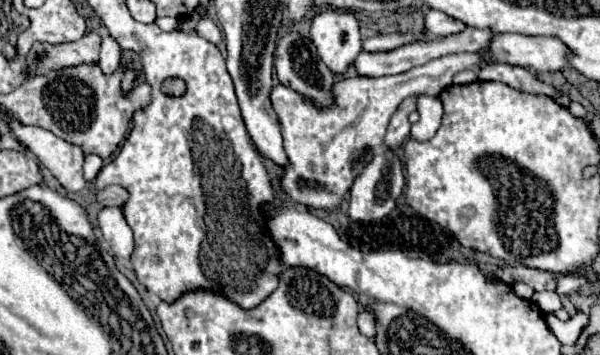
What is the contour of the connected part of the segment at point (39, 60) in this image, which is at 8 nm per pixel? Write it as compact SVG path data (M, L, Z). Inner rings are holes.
M86 33L80 41L52 47L50 43L34 43L28 53L28 75L44 75L50 69L72 67L98 61L100 35Z

